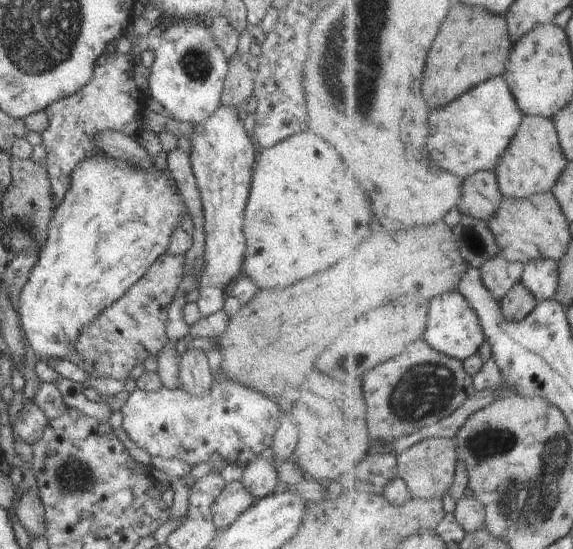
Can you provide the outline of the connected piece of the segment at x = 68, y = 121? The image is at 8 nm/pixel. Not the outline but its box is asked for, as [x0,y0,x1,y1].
[42,52,146,206]

